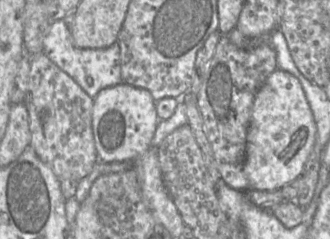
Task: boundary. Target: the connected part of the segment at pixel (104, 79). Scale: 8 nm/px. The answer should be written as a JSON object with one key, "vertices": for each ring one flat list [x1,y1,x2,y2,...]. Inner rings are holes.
{"vertices":[[64,20,52,23,47,36,43,41,45,55,60,69,72,77,75,82,91,97,106,87,118,85,123,81,121,76,120,46,118,41,107,48,79,48,73,43,72,35],[87,77,93,79,90,85]]}

